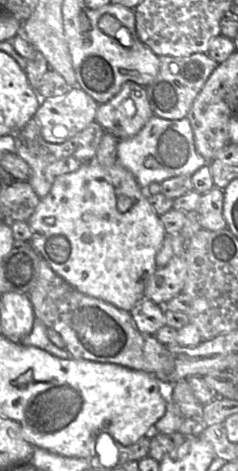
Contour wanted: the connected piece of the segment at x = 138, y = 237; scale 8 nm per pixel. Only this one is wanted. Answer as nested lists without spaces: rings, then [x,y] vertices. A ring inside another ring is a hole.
[[[95,157],[76,171],[59,175],[27,222],[32,232],[29,243],[58,276],[81,293],[125,311],[145,298],[146,284],[158,268],[156,257],[167,235],[160,216],[134,175],[119,163],[102,166]]]

